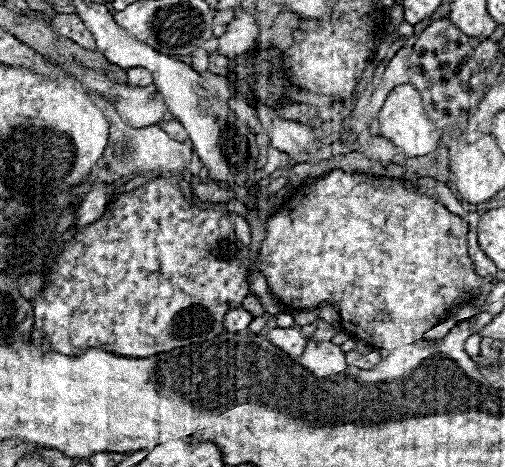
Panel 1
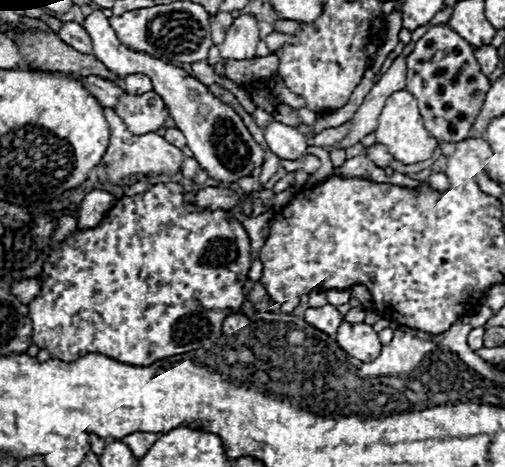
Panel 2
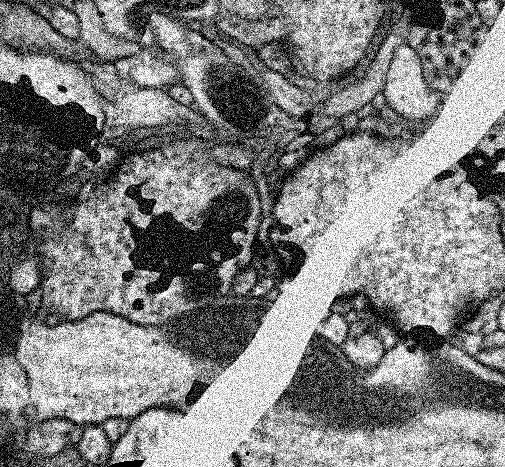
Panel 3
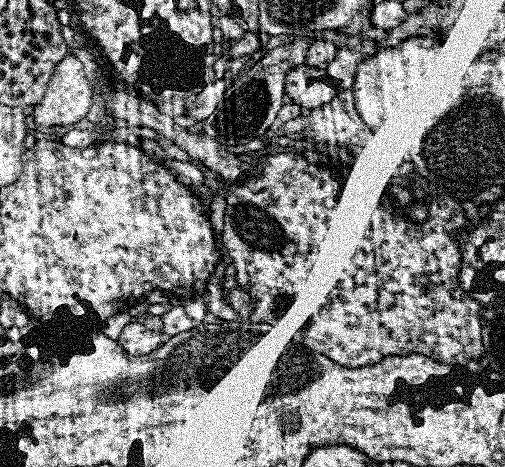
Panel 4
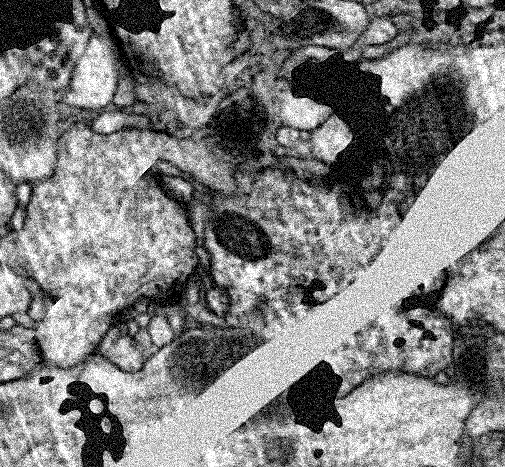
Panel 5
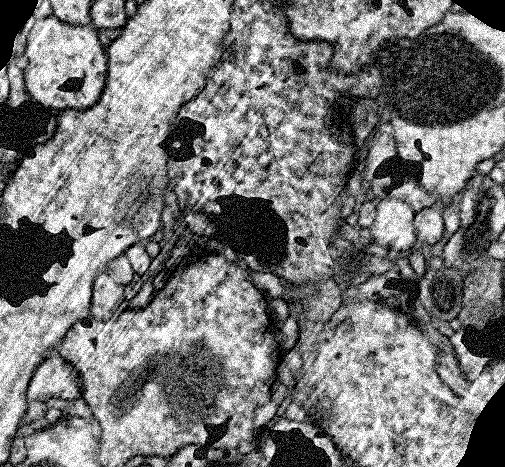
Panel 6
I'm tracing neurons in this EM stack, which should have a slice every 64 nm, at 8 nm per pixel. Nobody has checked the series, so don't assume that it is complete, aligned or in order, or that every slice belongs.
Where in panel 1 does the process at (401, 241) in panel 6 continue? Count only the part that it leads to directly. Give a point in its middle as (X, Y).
(142, 106)

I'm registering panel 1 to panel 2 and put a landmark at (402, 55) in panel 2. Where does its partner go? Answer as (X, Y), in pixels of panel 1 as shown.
(403, 48)

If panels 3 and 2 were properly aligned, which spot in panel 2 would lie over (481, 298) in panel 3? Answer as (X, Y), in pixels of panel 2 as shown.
(483, 294)

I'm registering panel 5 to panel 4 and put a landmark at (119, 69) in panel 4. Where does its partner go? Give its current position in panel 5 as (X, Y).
(140, 50)

